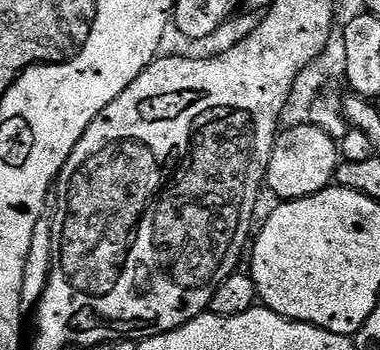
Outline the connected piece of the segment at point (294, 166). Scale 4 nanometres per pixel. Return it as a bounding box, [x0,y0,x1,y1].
[265,123,340,201]

